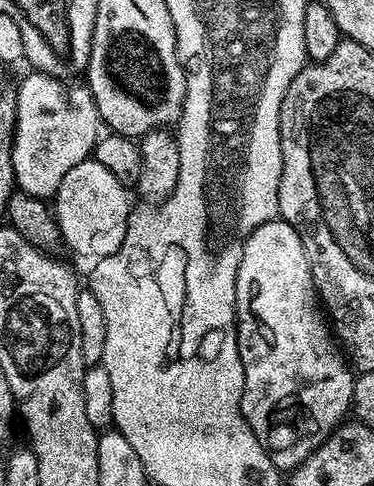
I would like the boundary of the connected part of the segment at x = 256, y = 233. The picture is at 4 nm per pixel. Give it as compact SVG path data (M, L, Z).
M282 218L257 226L243 243L235 279L235 333L239 339L239 357L243 367L243 393L239 403L243 417L249 422L253 434L263 441L263 448L273 466L280 470L294 470L344 423L346 416L343 415L351 412L355 376L317 303L305 246L301 246L297 230L293 230L293 226Z

